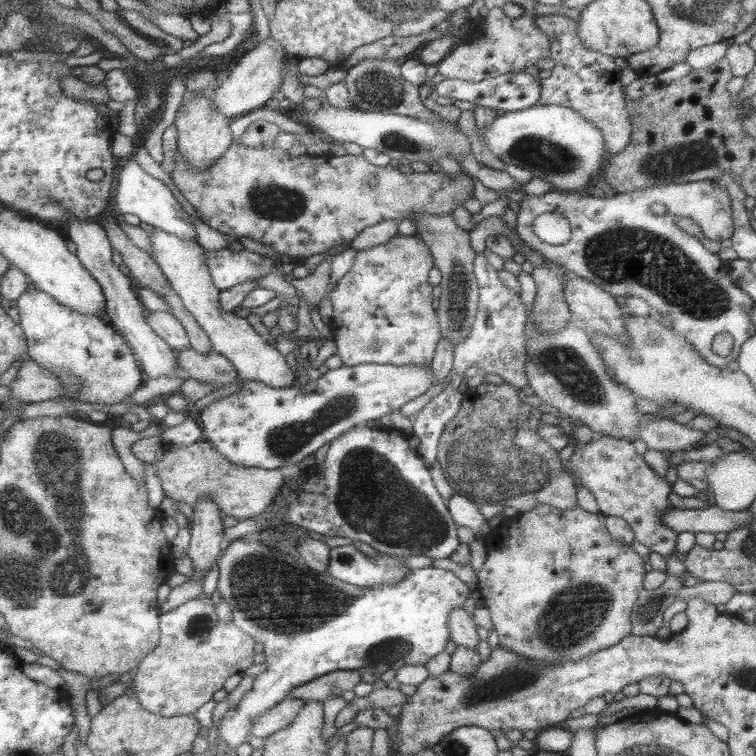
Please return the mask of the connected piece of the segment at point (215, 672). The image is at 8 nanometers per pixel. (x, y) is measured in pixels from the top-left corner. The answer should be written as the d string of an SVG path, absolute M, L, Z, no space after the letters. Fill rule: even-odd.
M202 595L161 616L163 639L160 646L151 652L139 667L134 676L136 692L142 704L156 714L173 717L192 715L204 704L214 700L214 694L226 688L226 682L235 674L242 674L254 665L256 642L254 636L244 632L235 621L224 623L218 617L211 595Z

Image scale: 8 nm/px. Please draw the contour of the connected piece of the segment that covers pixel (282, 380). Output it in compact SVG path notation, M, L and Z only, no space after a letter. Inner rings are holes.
M154 227L150 233L153 257L160 264L164 274L166 274L169 281L173 284L173 287L184 297L187 307L197 316L199 323L203 325L204 330L211 336L215 350L231 358L244 378L261 380L270 386L274 386L274 388L288 388L289 386L294 387L299 384L298 377L300 371L294 370L288 364L286 355L284 356L267 337L260 334L260 331L256 330L248 322L246 316L244 317L243 315L240 317L234 312L223 310L223 304L221 303L221 292L223 290L215 283L214 275L207 263L209 259L207 249L202 244L199 244L198 241L183 239L181 236L173 232L168 232L160 227Z

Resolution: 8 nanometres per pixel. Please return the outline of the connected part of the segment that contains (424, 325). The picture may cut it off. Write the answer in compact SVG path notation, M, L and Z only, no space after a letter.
M396 235L386 244L357 250L352 270L342 278L332 293L336 328L335 339L338 353L346 366L378 363L430 366L435 355L437 342L443 337L438 322L437 310L432 306L432 285L428 283L428 272L434 268L434 259L427 244L412 236Z

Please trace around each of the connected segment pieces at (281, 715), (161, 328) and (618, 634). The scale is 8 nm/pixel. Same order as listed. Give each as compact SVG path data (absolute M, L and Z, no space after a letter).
M290 698L273 708L270 712L255 720L253 736L267 739L272 735L288 728L300 716L301 710L308 703L301 698Z
M150 311L147 319L160 336L163 336L176 350L183 351L192 347L186 327L170 311Z
M537 504L531 511L504 518L484 541L487 557L477 571L476 590L491 612L499 644L504 648L553 665L590 656L631 634L631 612L639 594L645 590L645 562L630 545L610 536L602 512L591 513L578 506L562 510Z

